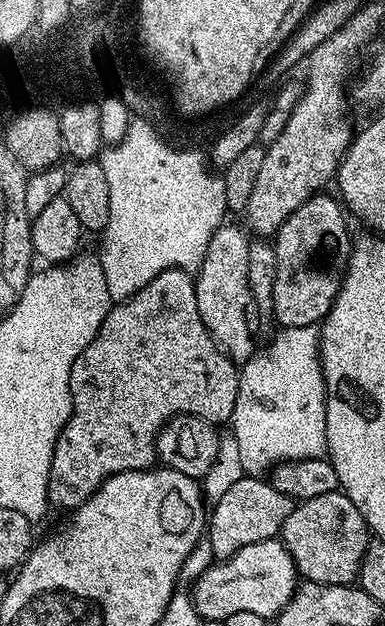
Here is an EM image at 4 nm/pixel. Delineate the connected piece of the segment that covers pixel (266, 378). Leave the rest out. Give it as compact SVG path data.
M285 326L277 329L272 343L252 355L252 358L239 367L240 383L238 384L238 396L234 404L234 412L230 419L230 433L238 440L238 456L240 457L240 469L248 476L264 476L279 462L297 462L298 460L310 460L319 458L328 449L326 440L326 408L328 407L328 387L324 384L324 373L320 363L320 331L316 326L303 326L302 328L290 328Z

